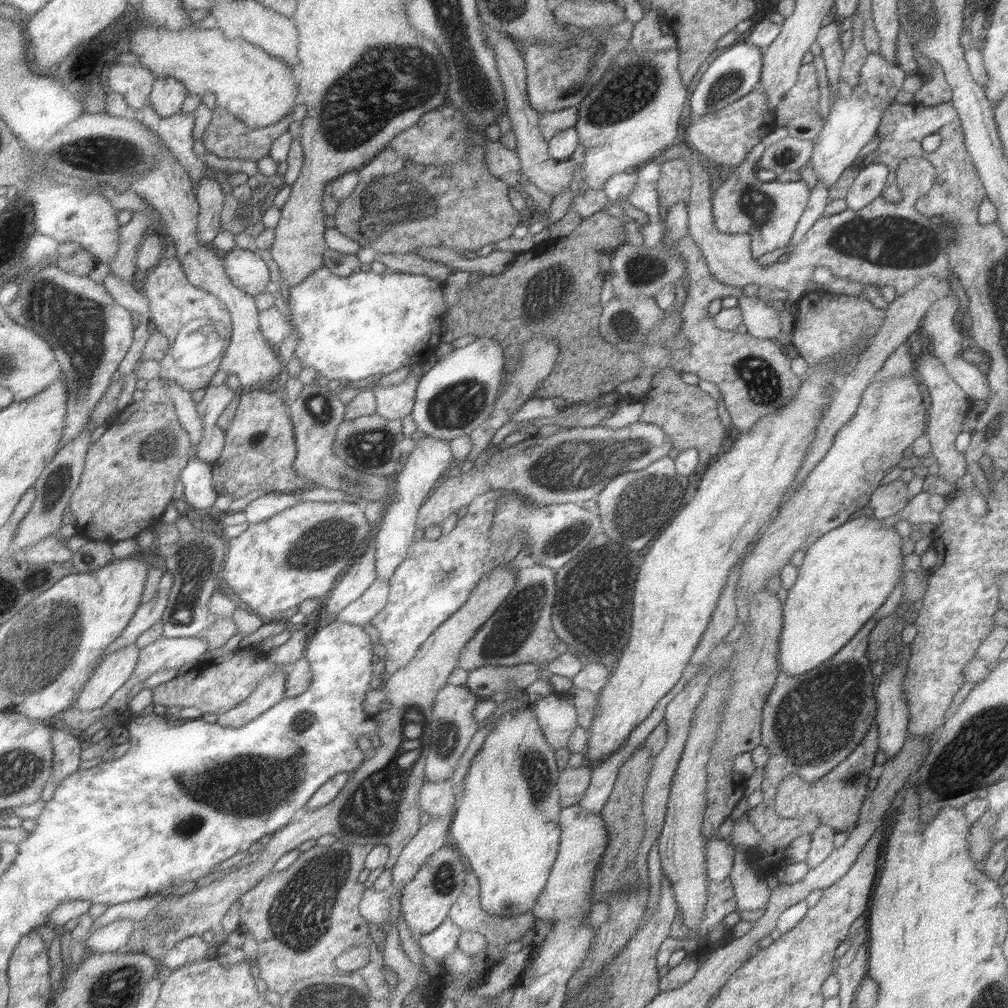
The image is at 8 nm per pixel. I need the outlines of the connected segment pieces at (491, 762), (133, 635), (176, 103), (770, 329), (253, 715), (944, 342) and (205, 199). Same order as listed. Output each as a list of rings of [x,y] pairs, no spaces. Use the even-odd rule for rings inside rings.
[[[515,702],[511,712],[499,716],[501,720],[493,724],[495,730],[485,738],[481,750],[473,758],[473,766],[465,778],[465,798],[459,802],[455,820],[451,826],[453,844],[481,880],[481,906],[485,914],[493,918],[519,918],[539,904],[539,898],[547,890],[555,864],[561,852],[563,836],[563,804],[559,792],[559,766],[555,758],[555,748],[549,744],[537,714],[533,712],[533,702]]]
[[[165,574],[163,576],[163,584],[161,584],[161,590],[159,594],[151,600],[151,602],[143,602],[143,606],[137,610],[135,618],[131,620],[131,624],[127,626],[127,630],[123,632],[123,636],[107,650],[107,654],[111,652],[117,652],[121,648],[127,648],[131,644],[137,642],[137,638],[149,630],[153,624],[157,624],[159,620],[165,618],[165,612],[169,608],[169,600],[171,600],[171,594],[173,594],[173,586],[175,586],[175,574]]]
[[[157,76],[153,96],[151,96],[153,110],[163,118],[177,116],[177,114],[181,114],[187,96],[191,96],[187,84],[183,84],[181,80],[177,80],[173,76],[171,78]]]
[[[741,296],[737,298],[739,312],[743,316],[743,326],[747,328],[747,334],[755,340],[777,340],[781,334],[781,322],[777,310],[771,310],[767,300],[747,298]]]
[[[277,672],[273,676],[269,676],[259,688],[257,692],[245,700],[241,706],[237,706],[235,710],[221,714],[219,716],[219,724],[227,726],[227,728],[243,728],[247,724],[251,724],[253,720],[257,720],[259,716],[263,716],[265,712],[269,712],[271,708],[275,708],[279,702],[283,702],[287,696],[287,672]]]
[[[955,294],[945,296],[939,302],[931,304],[931,308],[927,310],[927,316],[923,318],[923,330],[929,334],[929,350],[943,364],[943,368],[947,370],[951,380],[957,382],[963,388],[963,392],[969,394],[971,402],[983,402],[989,398],[991,388],[987,384],[987,378],[979,372],[979,368],[975,364],[967,364],[961,360],[961,352],[965,350],[965,344],[963,344],[965,332],[959,330],[957,316],[959,316],[959,300],[955,298]]]
[[[203,176],[197,188],[193,188],[199,196],[201,202],[201,216],[199,216],[199,226],[201,226],[201,240],[205,244],[213,244],[215,238],[223,230],[223,212],[227,204],[227,196],[221,190],[221,184],[215,182],[211,176]]]

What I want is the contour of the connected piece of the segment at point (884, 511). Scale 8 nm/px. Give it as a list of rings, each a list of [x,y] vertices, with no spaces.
[[[901,478],[879,486],[877,490],[873,490],[873,494],[869,496],[869,508],[873,508],[873,516],[877,520],[887,520],[889,516],[895,516],[899,510],[903,510],[909,502],[909,494],[907,494],[907,482],[901,482]]]

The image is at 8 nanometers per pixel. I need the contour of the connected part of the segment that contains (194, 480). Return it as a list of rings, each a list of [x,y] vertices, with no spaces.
[[[163,380],[167,386],[171,386],[171,396],[175,398],[175,402],[177,402],[177,408],[179,408],[179,416],[181,416],[181,422],[183,422],[183,426],[187,428],[187,432],[191,434],[191,442],[193,442],[193,458],[191,458],[191,464],[183,470],[183,476],[181,476],[181,486],[185,486],[185,498],[187,498],[187,502],[195,508],[195,510],[213,510],[213,506],[217,504],[217,500],[219,500],[219,492],[217,492],[217,486],[215,486],[215,464],[209,464],[207,460],[203,460],[203,458],[199,458],[197,456],[197,452],[199,452],[199,444],[201,444],[201,440],[203,440],[203,436],[205,436],[205,420],[203,420],[203,416],[199,414],[199,404],[193,400],[193,394],[189,392],[189,390],[185,390],[185,388],[181,388],[177,382],[169,382],[169,380]]]

